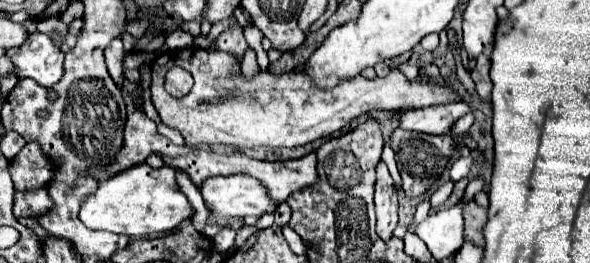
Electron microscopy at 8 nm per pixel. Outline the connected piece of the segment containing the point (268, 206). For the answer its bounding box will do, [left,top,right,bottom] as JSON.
[200,175,276,217]

